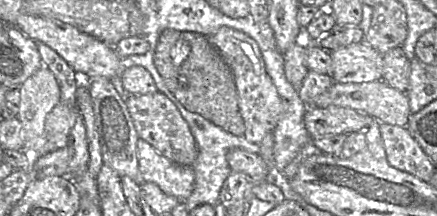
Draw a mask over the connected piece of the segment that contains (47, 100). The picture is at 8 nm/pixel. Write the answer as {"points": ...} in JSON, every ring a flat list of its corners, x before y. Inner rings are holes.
{"points":[[45,65,19,86,21,100,17,118,22,124,24,149,29,154,42,153,47,143,45,120,61,103,60,87]]}

